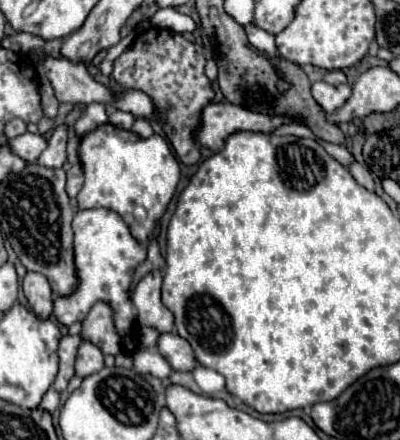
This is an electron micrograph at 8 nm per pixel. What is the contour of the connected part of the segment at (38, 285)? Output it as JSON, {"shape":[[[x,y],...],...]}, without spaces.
{"shape":[[[27,272],[25,280],[23,280],[23,294],[25,294],[31,310],[35,312],[35,316],[39,316],[39,320],[51,318],[53,292],[51,292],[51,286],[43,274]]]}

